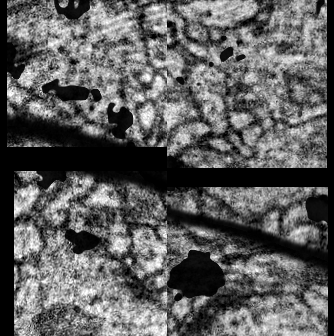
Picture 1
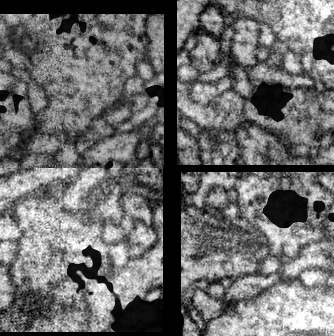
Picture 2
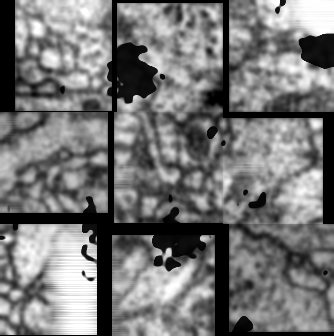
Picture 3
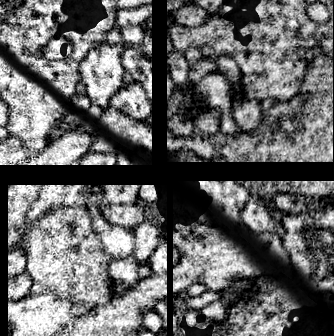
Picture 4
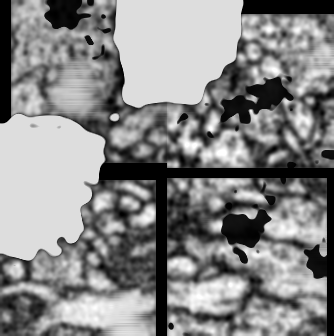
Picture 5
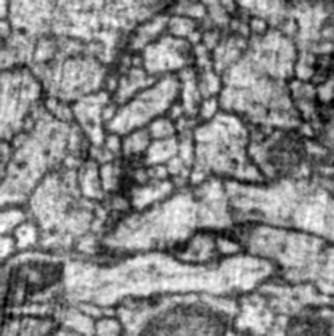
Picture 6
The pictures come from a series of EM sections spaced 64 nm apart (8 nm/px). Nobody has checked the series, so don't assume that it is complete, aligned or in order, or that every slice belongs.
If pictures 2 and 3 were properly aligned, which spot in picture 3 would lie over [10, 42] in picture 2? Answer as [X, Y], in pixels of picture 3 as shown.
[122, 27]

